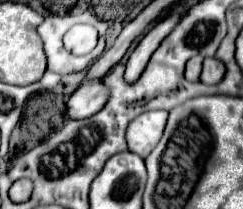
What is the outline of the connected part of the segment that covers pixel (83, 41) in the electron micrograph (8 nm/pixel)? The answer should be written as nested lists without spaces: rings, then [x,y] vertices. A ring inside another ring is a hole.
[[[77,24],[63,36],[63,44],[77,56],[89,54],[97,46],[97,30],[89,24]]]

